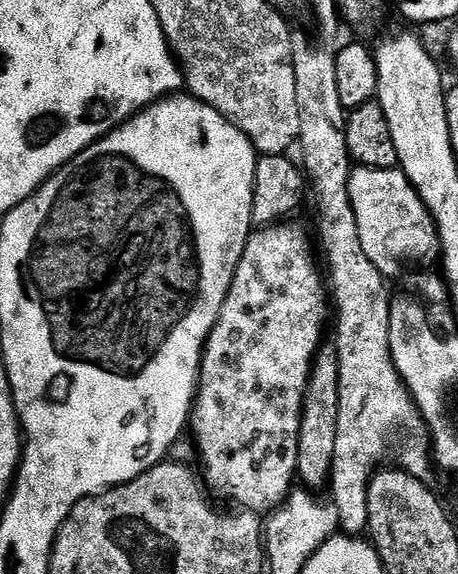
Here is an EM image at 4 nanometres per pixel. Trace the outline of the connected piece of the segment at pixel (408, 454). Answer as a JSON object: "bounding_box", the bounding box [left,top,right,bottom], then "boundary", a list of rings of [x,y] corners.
{"bounding_box":[293,40,433,535],"boundary":[[[296,40],[293,75],[297,83],[297,111],[301,115],[297,145],[303,148],[301,165],[309,178],[310,188],[311,185],[315,188],[315,201],[319,204],[319,237],[327,252],[335,309],[339,312],[334,349],[339,362],[339,414],[329,490],[335,496],[333,508],[338,528],[344,534],[359,535],[367,529],[367,485],[377,466],[383,463],[378,461],[396,457],[400,461],[396,462],[406,472],[420,479],[426,478],[426,473],[433,469],[429,435],[427,439],[429,426],[399,377],[399,370],[391,362],[388,333],[391,306],[388,298],[383,298],[385,278],[373,263],[369,263],[365,251],[361,251],[347,190],[353,162],[347,153],[345,99],[337,95],[335,53]]]}

